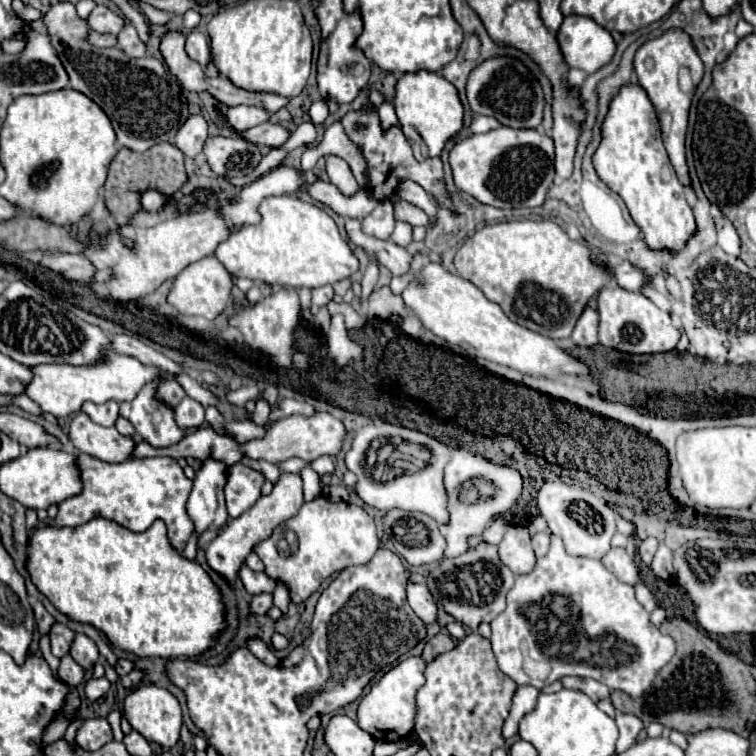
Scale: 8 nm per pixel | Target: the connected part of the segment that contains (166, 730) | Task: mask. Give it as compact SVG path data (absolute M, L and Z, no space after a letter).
M150 684L150 686L140 686L140 688L132 690L124 700L124 718L148 742L156 742L162 748L172 748L180 738L180 728L182 728L180 704L166 688L158 688L158 686Z

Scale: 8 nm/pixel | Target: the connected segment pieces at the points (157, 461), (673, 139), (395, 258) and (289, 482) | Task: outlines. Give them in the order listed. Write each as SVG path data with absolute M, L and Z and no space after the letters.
M80 452L80 454L76 454L76 468L80 470L82 492L76 496L70 496L58 504L56 526L80 526L94 516L102 516L102 518L116 520L118 524L126 526L132 532L144 532L152 526L154 520L164 520L166 528L168 528L170 544L178 546L178 552L184 550L184 546L194 530L194 524L186 512L186 500L188 500L190 490L192 490L192 480L188 480L184 476L184 470L180 468L180 464L176 460L170 460L170 458L146 458L146 460L130 458L130 460L112 464L112 462L104 462L104 460L98 460L94 456L86 456Z
M668 30L664 32L660 38L648 40L634 56L634 72L636 72L636 80L638 84L644 88L644 92L648 94L660 124L670 124L670 134L664 140L666 152L670 156L670 162L680 178L680 182L688 188L692 188L690 182L690 174L688 174L688 164L686 164L686 128L688 128L688 112L690 112L690 102L692 102L692 94L684 94L678 86L678 70L686 66L692 74L694 84L700 84L702 74L704 74L704 66L702 60L698 58L690 38L686 32L682 30Z
M356 220L356 224L346 224L346 234L358 248L362 248L368 256L376 258L378 264L386 266L394 276L400 276L408 270L410 260L412 260L410 252L404 250L402 246L394 244L392 240L378 240L378 238L366 236L360 230L358 220Z
M282 474L280 476L280 482L274 484L274 490L270 496L260 496L260 500L248 510L244 512L242 516L238 518L232 518L228 522L228 526L224 526L224 530L210 542L208 550L206 550L206 560L208 560L208 566L218 572L230 586L236 584L236 578L238 578L238 572L242 568L242 564L246 562L246 556L262 542L266 540L266 536L270 536L270 532L294 518L300 510L300 506L304 504L304 490L302 490L302 478L298 474Z

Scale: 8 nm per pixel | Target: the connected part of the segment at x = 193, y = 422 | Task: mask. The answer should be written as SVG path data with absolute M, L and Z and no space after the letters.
M190 396L182 398L182 402L174 408L174 414L176 414L178 426L184 428L184 430L198 428L198 426L202 426L206 422L204 420L204 408L202 408L202 404L192 400Z

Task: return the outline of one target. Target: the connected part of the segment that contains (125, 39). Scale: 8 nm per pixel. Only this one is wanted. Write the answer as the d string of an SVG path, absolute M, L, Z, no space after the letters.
M126 22L124 28L120 30L120 34L118 34L118 46L120 46L130 58L140 58L140 56L146 54L146 48L144 48L144 44L140 42L140 38L138 38L138 34L136 34L136 28L134 28L130 22Z

